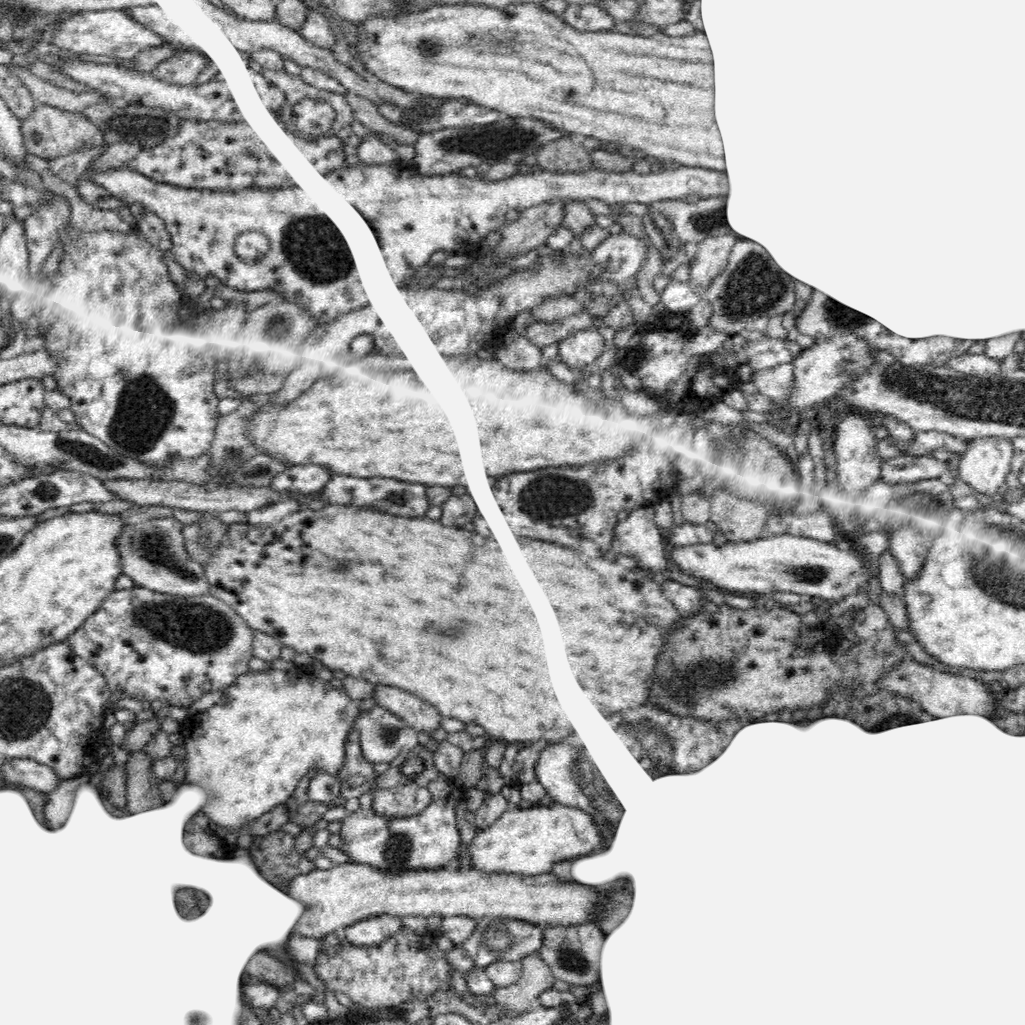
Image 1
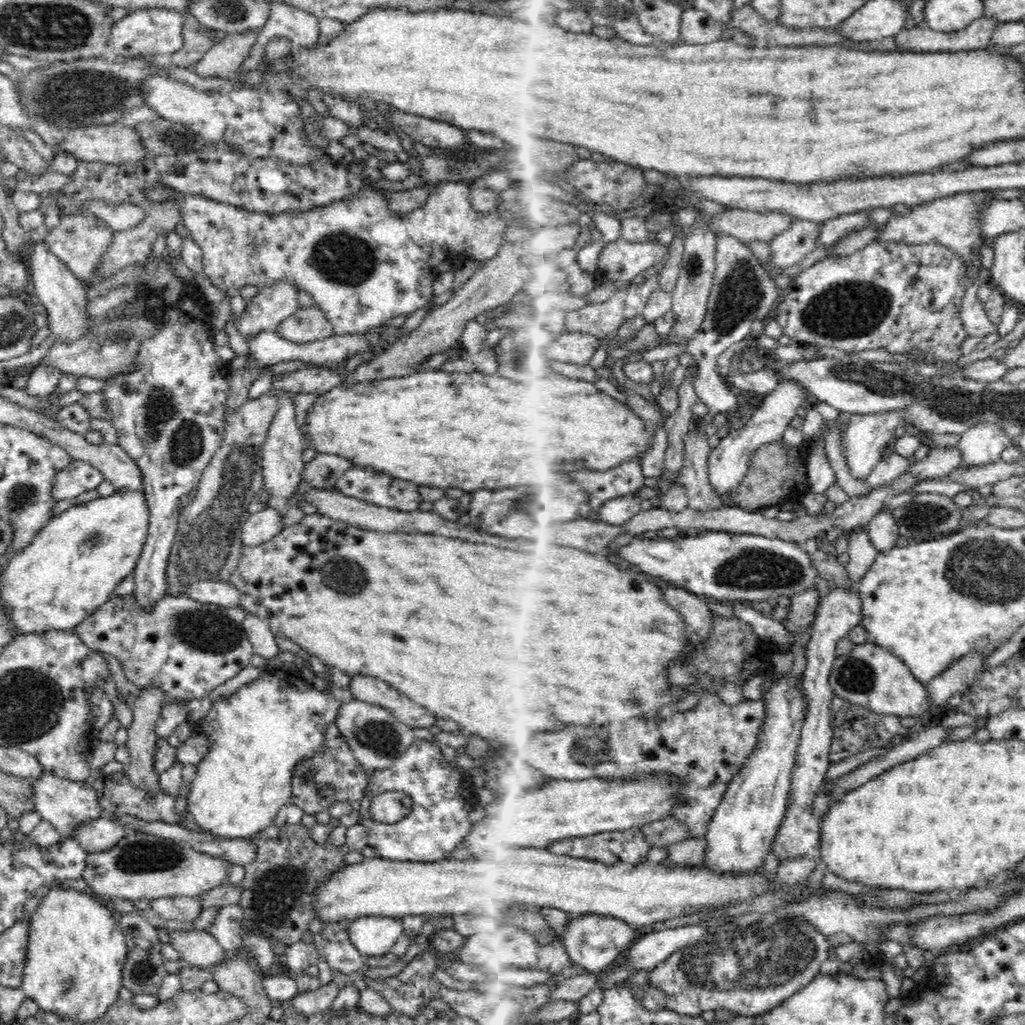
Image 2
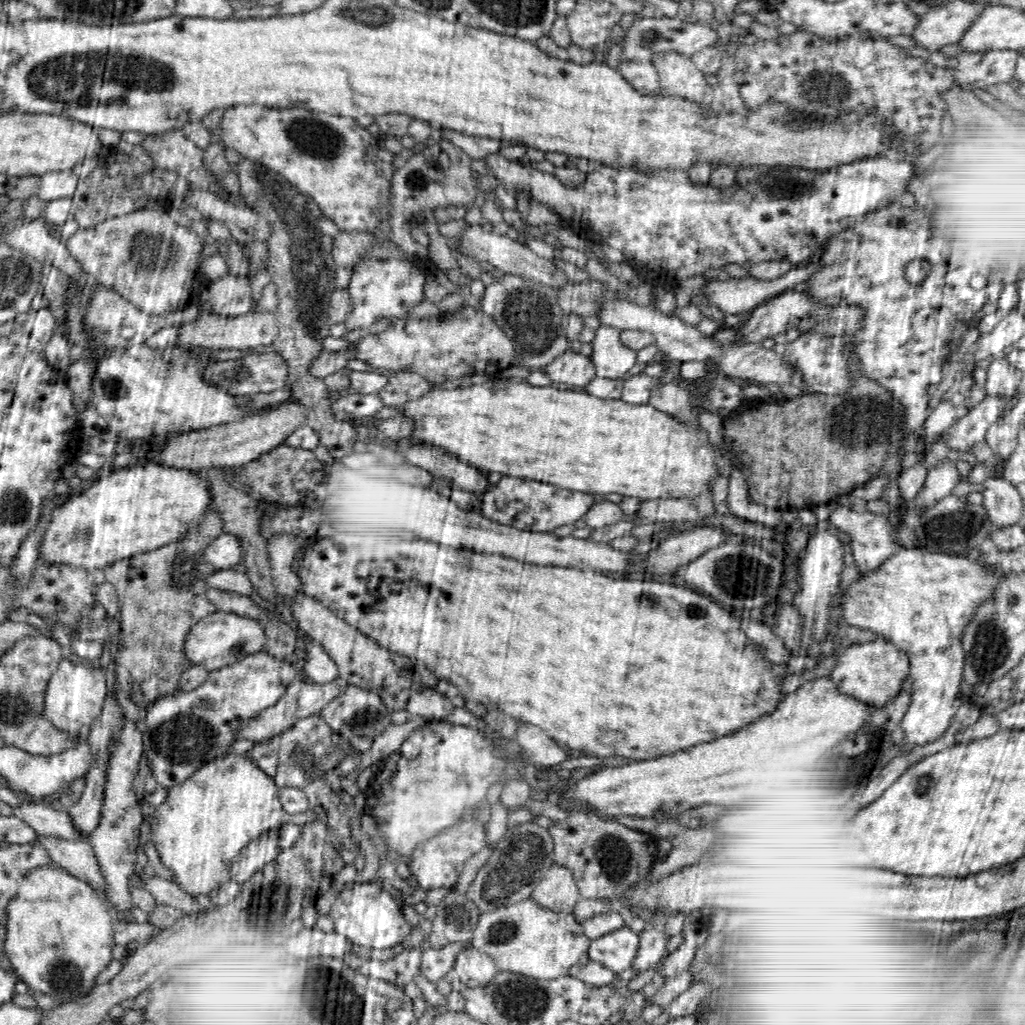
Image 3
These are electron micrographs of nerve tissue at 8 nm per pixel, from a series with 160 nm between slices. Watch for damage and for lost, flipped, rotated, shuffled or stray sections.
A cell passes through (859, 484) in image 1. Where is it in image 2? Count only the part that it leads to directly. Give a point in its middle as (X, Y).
(867, 435)

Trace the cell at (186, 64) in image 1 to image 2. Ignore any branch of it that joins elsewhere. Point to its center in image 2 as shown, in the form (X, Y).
(233, 49)

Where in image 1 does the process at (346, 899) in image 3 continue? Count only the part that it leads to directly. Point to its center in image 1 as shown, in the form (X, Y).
(376, 930)

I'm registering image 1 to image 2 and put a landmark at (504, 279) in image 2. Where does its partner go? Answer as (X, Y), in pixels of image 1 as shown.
(506, 260)

